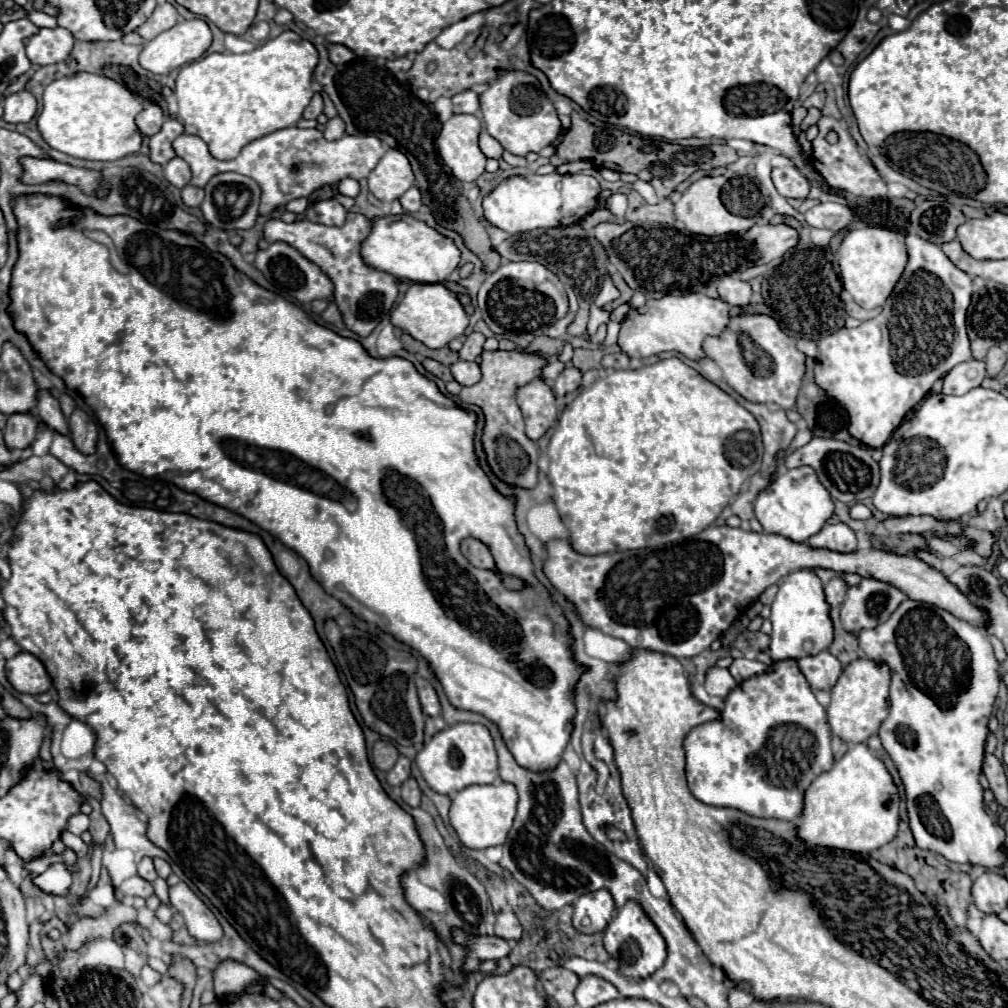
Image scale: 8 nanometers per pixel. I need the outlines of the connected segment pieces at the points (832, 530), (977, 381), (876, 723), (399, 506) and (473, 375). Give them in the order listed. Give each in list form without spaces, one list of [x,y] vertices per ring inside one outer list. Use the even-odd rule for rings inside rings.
[[[843,522],[827,524],[819,534],[811,536],[807,540],[807,544],[811,548],[827,548],[827,550],[833,550],[833,552],[843,552],[843,554],[857,550],[855,532]]]
[[[981,360],[961,362],[943,380],[943,394],[965,394],[971,388],[981,386],[985,376],[987,376],[985,362]]]
[[[863,656],[847,664],[835,688],[831,690],[831,704],[827,708],[827,720],[831,732],[845,742],[867,742],[869,736],[877,734],[879,726],[883,724],[889,712],[887,704],[889,682],[891,682],[891,672],[883,662],[873,662],[871,658]]]
[[[45,194],[19,196],[13,210],[19,222],[19,258],[13,268],[9,306],[15,328],[27,334],[43,362],[53,374],[65,380],[67,388],[83,394],[85,402],[95,410],[97,420],[107,430],[109,444],[113,446],[119,464],[141,476],[159,476],[185,492],[193,492],[203,500],[229,508],[259,524],[309,564],[311,576],[329,596],[341,600],[355,616],[373,622],[397,642],[419,650],[433,676],[441,682],[449,702],[459,710],[471,710],[495,722],[519,766],[531,772],[547,772],[555,768],[571,740],[573,718],[577,714],[573,690],[585,672],[585,666],[575,660],[571,650],[573,636],[569,634],[569,622],[563,616],[561,606],[535,578],[529,548],[515,524],[515,498],[499,494],[477,462],[473,446],[477,414],[459,408],[451,398],[441,394],[437,384],[419,374],[409,360],[397,356],[373,358],[357,340],[343,338],[333,330],[319,326],[299,306],[261,288],[243,272],[235,270],[233,280],[229,258],[207,250],[191,234],[159,230],[131,216],[101,216],[93,210],[75,208],[61,198]],[[91,230],[95,230],[95,240],[87,236]],[[469,536],[489,546],[499,572],[527,580],[529,588],[511,592],[501,584],[495,572],[471,566],[459,550],[461,540]]]
[[[459,360],[455,364],[451,364],[451,372],[453,378],[461,384],[461,386],[473,386],[481,380],[481,370],[477,362],[467,362],[467,360]]]

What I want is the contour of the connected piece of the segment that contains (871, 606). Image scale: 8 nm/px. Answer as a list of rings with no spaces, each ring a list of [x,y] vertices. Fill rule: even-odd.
[[[863,578],[861,584],[849,588],[841,604],[841,624],[849,634],[871,630],[889,620],[891,612],[895,612],[903,600],[907,600],[907,596],[895,586]]]

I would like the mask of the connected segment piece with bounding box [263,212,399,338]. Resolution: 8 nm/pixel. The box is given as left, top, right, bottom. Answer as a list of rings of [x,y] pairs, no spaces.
[[[347,214],[347,220],[343,226],[323,226],[313,224],[309,220],[295,220],[291,224],[283,220],[267,220],[263,224],[263,234],[267,236],[267,242],[287,242],[293,248],[297,248],[305,258],[315,262],[335,284],[335,304],[341,310],[341,316],[351,332],[357,336],[369,336],[373,328],[379,324],[381,316],[389,312],[393,306],[399,290],[397,282],[391,274],[373,270],[365,266],[359,250],[365,234],[369,232],[369,220],[361,214]]]

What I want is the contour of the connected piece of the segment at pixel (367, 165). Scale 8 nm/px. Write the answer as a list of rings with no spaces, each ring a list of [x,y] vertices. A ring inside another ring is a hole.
[[[297,126],[283,128],[249,142],[233,160],[213,158],[207,150],[207,144],[199,140],[199,136],[181,134],[173,142],[173,148],[177,156],[191,166],[193,186],[205,188],[205,184],[215,174],[221,174],[221,172],[239,172],[253,178],[261,188],[261,196],[267,198],[267,200],[261,200],[259,204],[259,212],[263,216],[269,216],[275,208],[285,206],[293,198],[309,196],[313,190],[317,190],[323,184],[339,184],[339,180],[343,178],[353,178],[353,180],[367,178],[369,172],[377,166],[377,162],[383,156],[383,144],[375,136],[345,134],[343,138],[329,142],[323,138],[319,130],[301,130]]]

